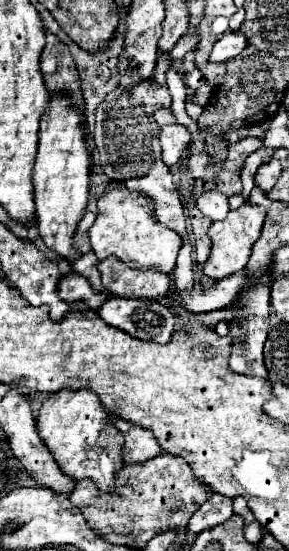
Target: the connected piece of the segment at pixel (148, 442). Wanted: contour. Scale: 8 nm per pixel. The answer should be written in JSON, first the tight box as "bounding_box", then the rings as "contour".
{"bounding_box":[109,415,161,461],"contour":[[[109,415],[109,421],[115,425],[115,429],[119,429],[125,437],[125,443],[121,447],[123,451],[123,459],[127,461],[147,461],[155,455],[161,455],[161,447],[157,443],[157,439],[151,435],[151,431],[133,425],[127,419],[121,419],[117,415]]]}

